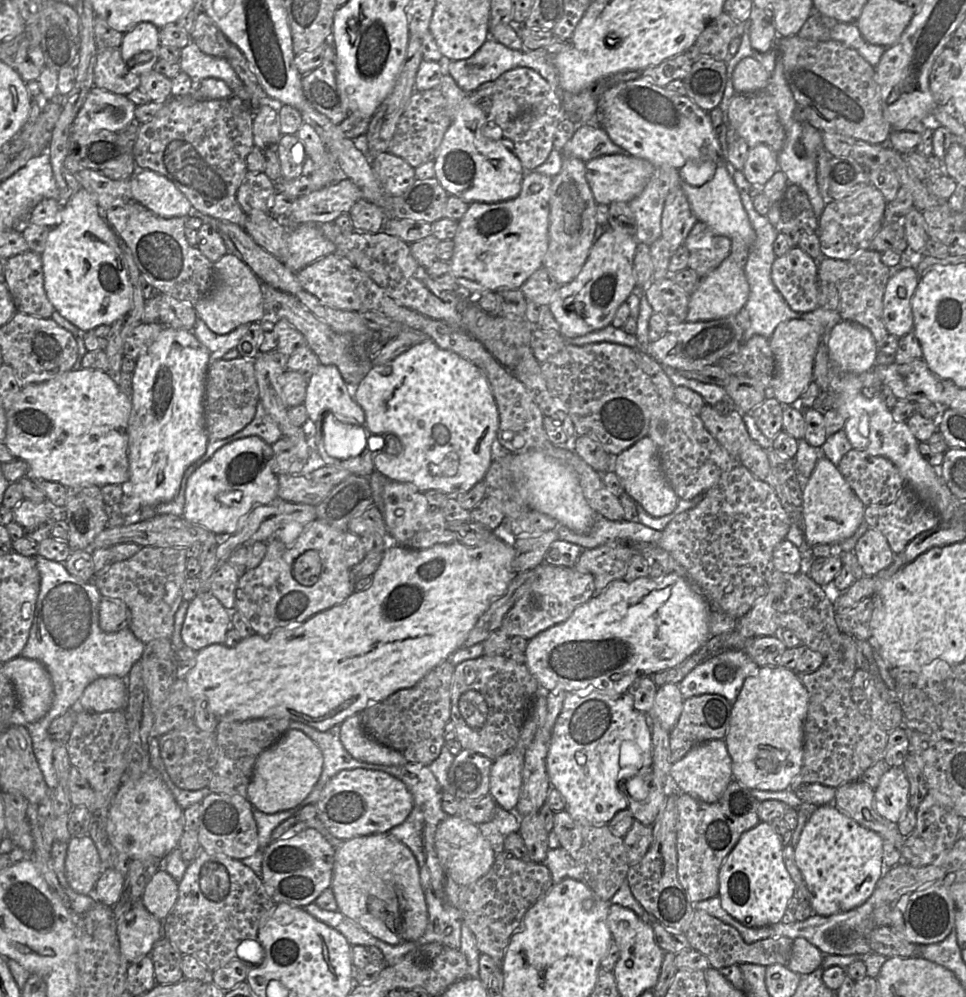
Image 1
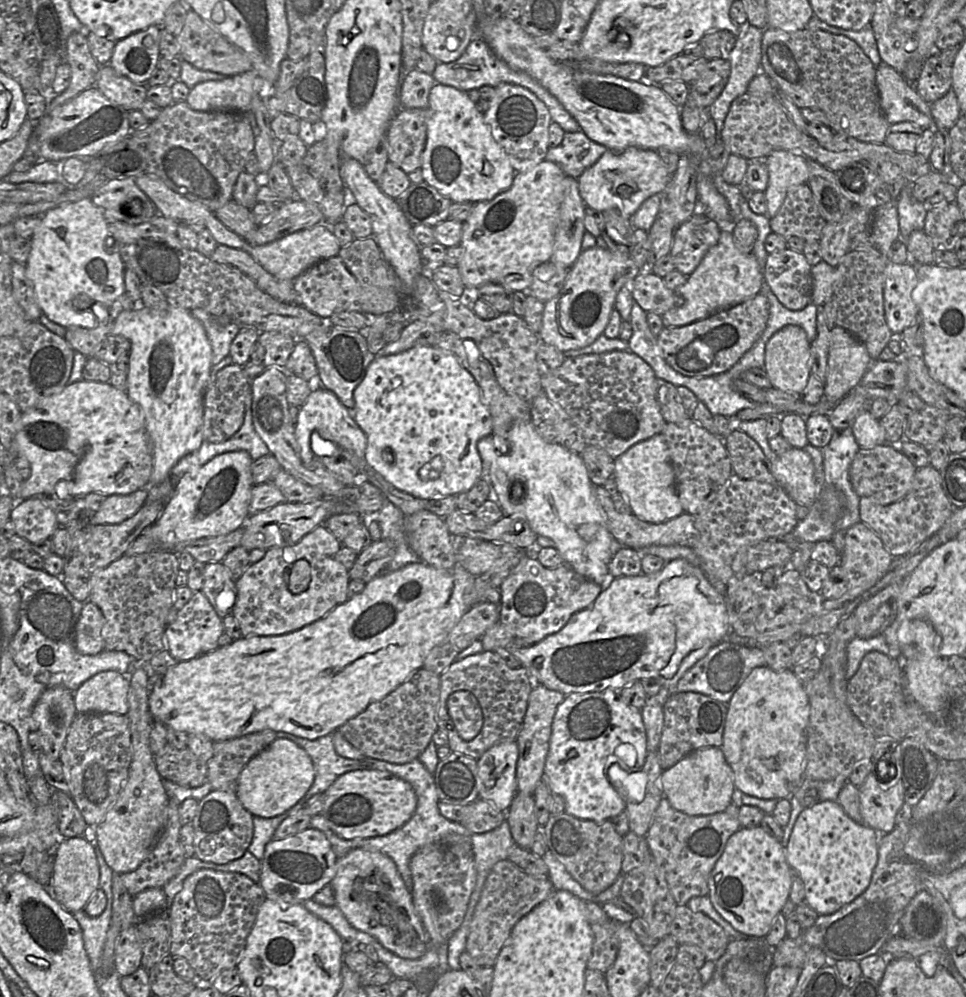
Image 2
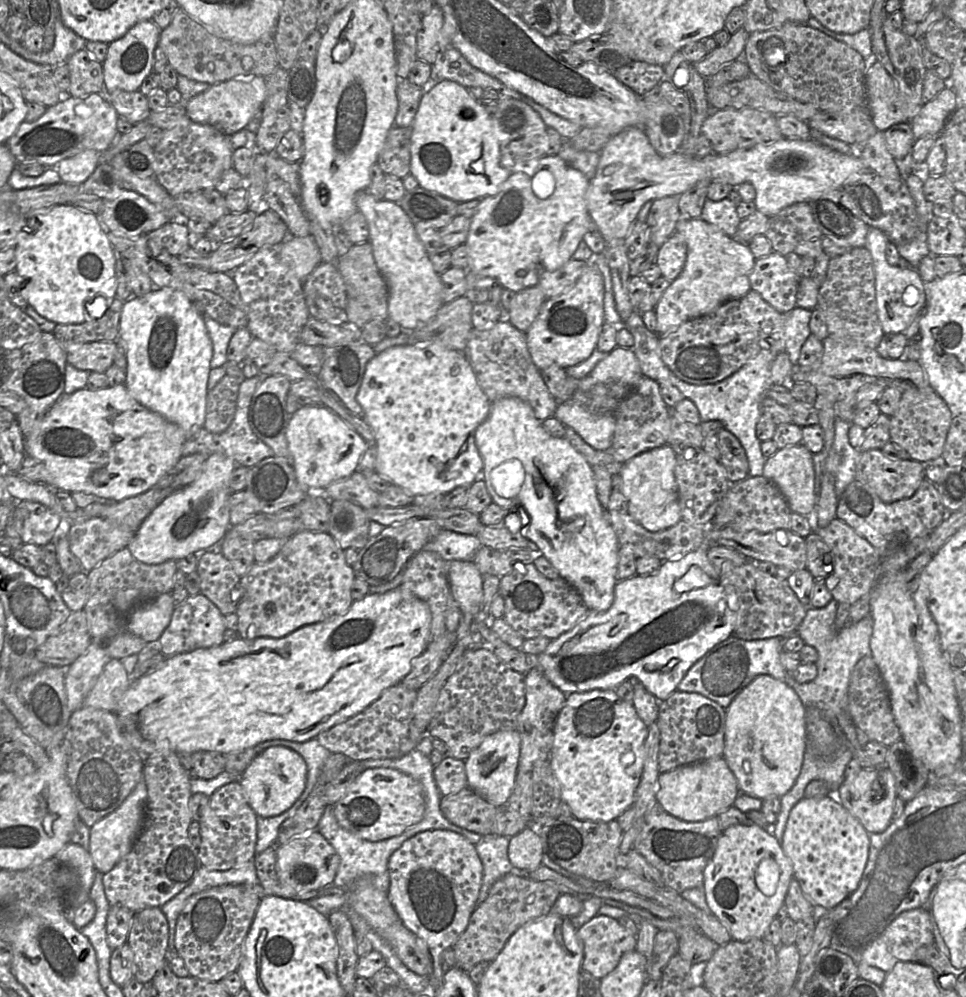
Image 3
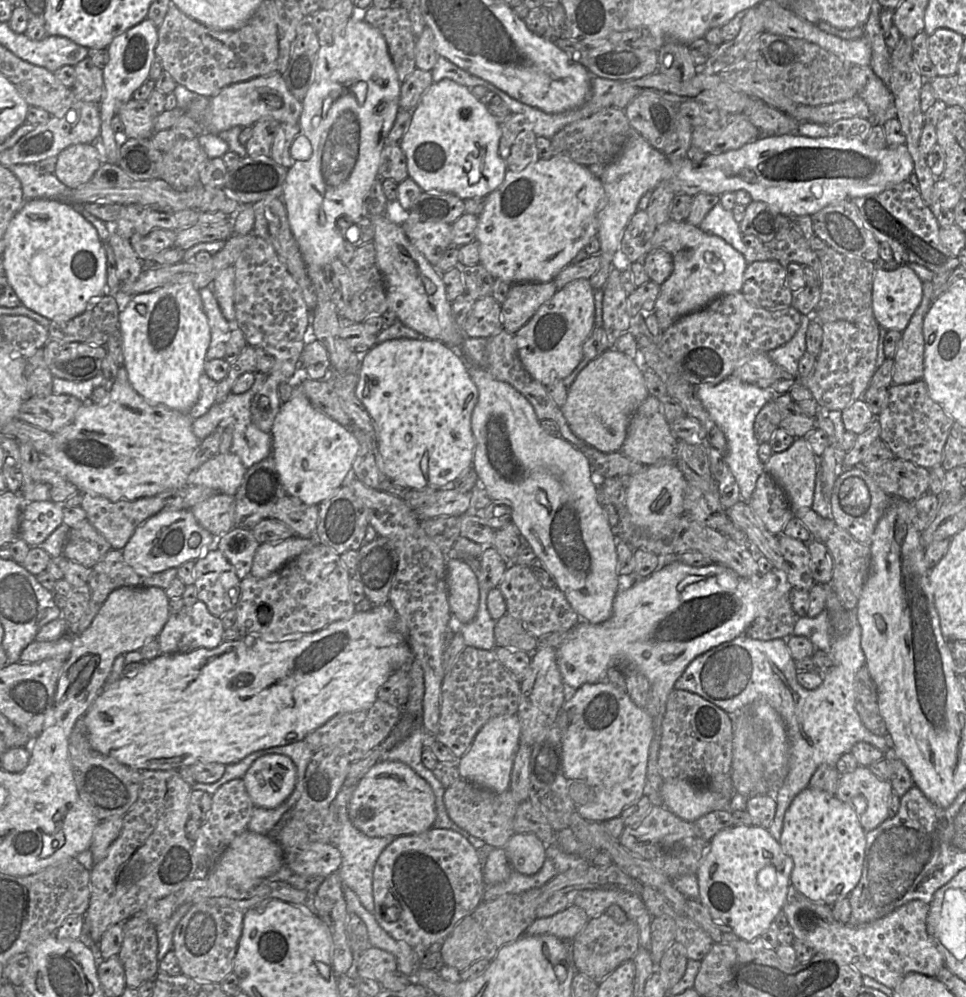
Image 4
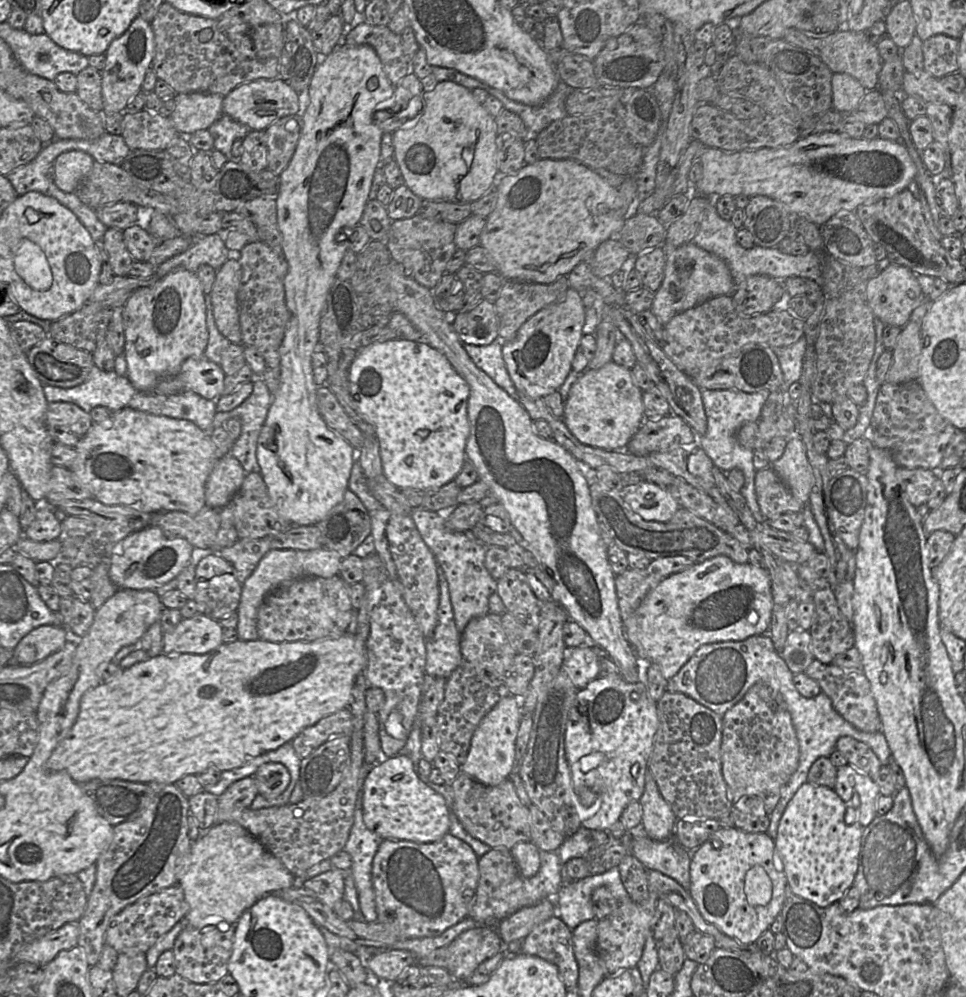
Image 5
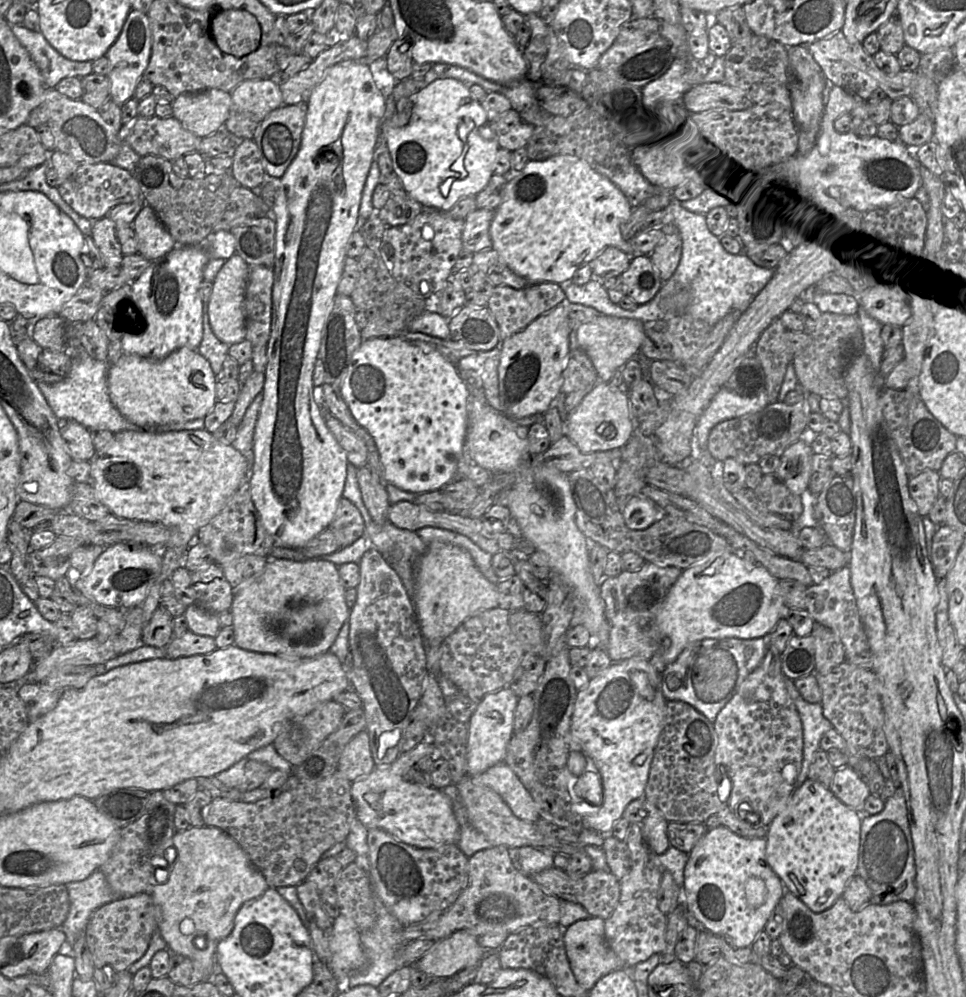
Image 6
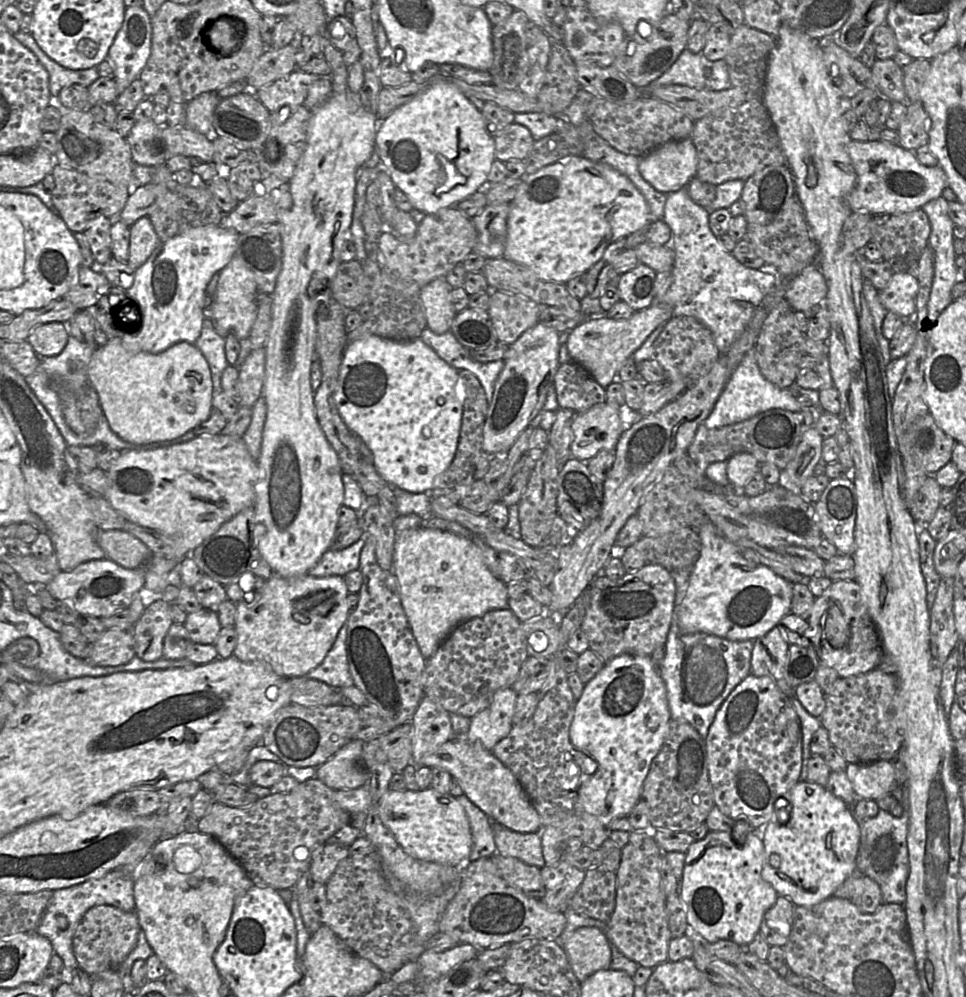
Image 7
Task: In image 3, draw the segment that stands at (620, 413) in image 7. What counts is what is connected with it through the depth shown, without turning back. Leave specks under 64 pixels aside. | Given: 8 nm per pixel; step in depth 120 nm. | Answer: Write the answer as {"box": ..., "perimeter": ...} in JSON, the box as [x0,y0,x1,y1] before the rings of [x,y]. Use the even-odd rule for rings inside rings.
{"box":[554,346,642,450],"perimeter":[[[616,346],[588,375],[579,380],[570,398],[558,403],[554,415],[565,426],[579,434],[592,448],[608,450],[612,444],[616,425],[614,411],[642,377],[640,365],[631,348]]]}

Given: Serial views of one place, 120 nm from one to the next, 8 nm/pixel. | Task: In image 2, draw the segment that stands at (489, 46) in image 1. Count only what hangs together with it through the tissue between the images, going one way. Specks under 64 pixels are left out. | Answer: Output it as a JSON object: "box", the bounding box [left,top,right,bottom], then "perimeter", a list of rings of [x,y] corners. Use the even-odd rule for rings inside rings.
{"box":[432,37,581,133],"perimeter":[[[480,37],[473,39],[457,60],[449,63],[438,63],[432,76],[436,82],[453,86],[462,91],[479,89],[485,85],[497,87],[501,83],[511,83],[525,87],[547,106],[552,122],[557,123],[565,132],[573,133],[581,130],[578,122],[547,89],[527,73],[510,67]]]}

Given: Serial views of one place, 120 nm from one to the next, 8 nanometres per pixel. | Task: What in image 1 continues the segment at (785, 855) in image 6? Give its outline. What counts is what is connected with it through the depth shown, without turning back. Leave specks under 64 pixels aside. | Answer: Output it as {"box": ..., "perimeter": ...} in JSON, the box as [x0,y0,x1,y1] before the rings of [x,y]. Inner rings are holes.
{"box":[795,803,883,916],"perimeter":[[[833,803],[818,806],[795,846],[795,862],[807,886],[815,914],[830,916],[865,903],[883,875],[883,839],[858,824]]]}

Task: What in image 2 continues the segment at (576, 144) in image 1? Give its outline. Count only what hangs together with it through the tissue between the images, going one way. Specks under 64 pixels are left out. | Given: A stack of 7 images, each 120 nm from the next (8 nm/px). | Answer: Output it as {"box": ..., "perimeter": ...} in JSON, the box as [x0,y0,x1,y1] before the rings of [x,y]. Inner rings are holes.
{"box":[545,130,607,179],"perimeter":[[[582,130],[565,132],[562,143],[549,148],[545,159],[556,163],[567,176],[578,179],[607,150],[604,145],[589,139]]]}

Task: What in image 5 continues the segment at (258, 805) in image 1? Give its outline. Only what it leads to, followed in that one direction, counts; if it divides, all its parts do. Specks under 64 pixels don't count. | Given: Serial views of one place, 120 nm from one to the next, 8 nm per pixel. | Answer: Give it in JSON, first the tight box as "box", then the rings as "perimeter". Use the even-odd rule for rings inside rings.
{"box":[254,763,290,799],"perimeter":[[[281,763],[262,764],[254,774],[258,793],[268,799],[281,795],[290,783],[290,773]]]}

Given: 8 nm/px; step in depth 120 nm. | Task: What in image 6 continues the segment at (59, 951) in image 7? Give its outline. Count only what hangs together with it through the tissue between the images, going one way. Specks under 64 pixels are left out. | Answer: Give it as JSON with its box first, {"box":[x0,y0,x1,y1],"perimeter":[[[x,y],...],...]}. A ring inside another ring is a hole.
{"box":[61,870,122,946],"perimeter":[[[100,870],[94,871],[85,880],[65,885],[69,894],[70,908],[61,929],[66,935],[66,942],[73,946],[97,909],[122,898],[112,891]]]}

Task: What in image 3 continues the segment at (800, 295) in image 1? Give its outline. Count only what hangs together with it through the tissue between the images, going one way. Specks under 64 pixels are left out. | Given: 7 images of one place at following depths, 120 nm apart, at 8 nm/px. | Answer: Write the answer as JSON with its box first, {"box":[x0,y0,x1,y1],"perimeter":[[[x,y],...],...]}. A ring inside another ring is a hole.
{"box":[749,252,801,312],"perimeter":[[[772,252],[757,259],[749,275],[751,290],[758,292],[778,312],[797,307],[796,297],[801,277],[788,265],[785,256]]]}

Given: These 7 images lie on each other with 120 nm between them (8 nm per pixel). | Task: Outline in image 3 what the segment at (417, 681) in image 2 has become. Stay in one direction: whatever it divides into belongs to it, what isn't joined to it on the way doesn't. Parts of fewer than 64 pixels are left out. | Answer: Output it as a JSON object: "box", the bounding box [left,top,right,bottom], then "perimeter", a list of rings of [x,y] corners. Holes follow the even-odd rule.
{"box":[315,684,419,761],"perimeter":[[[400,684],[392,686],[363,712],[321,732],[315,739],[331,753],[342,753],[350,761],[401,758],[419,744],[419,741],[412,739],[410,733],[412,708],[417,694],[418,691],[407,689]]]}

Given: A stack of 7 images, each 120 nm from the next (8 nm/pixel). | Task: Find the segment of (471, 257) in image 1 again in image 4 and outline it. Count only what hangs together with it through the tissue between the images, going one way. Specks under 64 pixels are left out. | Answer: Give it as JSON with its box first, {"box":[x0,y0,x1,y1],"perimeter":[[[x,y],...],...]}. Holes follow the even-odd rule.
{"box":[475,156,604,284],"perimeter":[[[552,156],[549,159],[538,159],[530,163],[523,170],[513,172],[507,170],[502,183],[485,197],[485,206],[478,216],[478,224],[475,229],[475,240],[479,247],[480,264],[494,277],[509,284],[530,282],[550,282],[570,262],[570,260],[582,249],[588,240],[597,235],[597,213],[603,206],[604,190],[600,178],[595,177],[587,168],[565,156]]]}

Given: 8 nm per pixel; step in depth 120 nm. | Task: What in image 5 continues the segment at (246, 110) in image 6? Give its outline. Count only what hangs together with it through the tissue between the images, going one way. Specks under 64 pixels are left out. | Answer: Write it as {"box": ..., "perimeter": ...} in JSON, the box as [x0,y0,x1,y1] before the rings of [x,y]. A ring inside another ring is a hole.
{"box":[223,79,299,130],"perimeter":[[[258,79],[246,82],[223,98],[223,113],[247,125],[251,130],[265,130],[277,119],[297,114],[299,110],[299,94],[284,80]]]}

